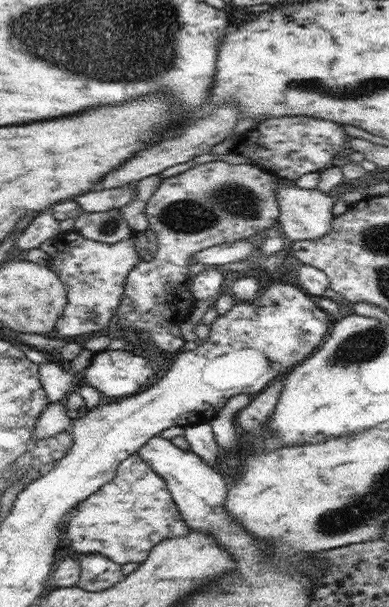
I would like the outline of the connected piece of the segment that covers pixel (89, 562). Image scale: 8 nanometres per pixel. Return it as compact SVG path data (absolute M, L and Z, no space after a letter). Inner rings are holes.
M99 553L80 556L81 575L76 583L85 591L103 591L113 587L124 578L123 566Z

